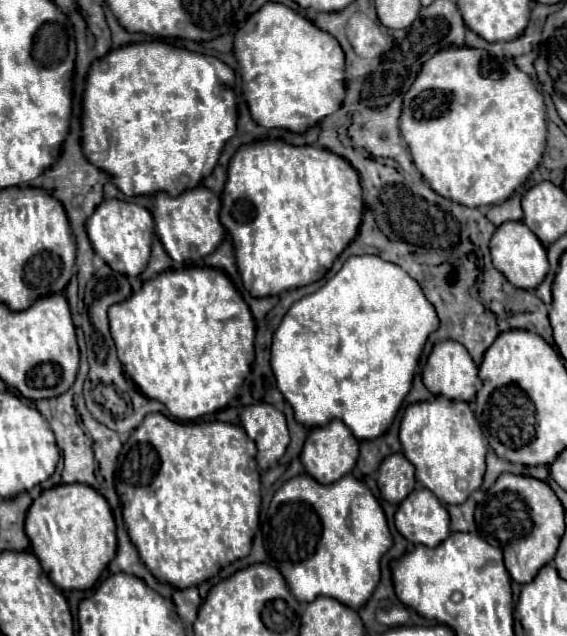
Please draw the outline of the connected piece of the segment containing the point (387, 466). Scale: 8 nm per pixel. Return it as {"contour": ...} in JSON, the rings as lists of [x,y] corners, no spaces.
{"contour":[[[394,453],[382,461],[378,469],[378,489],[386,501],[404,501],[404,497],[408,497],[408,493],[414,489],[414,483],[412,463],[402,453]]]}

